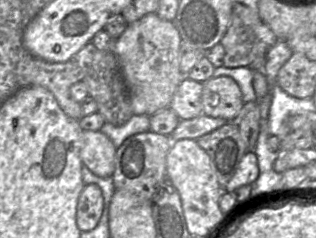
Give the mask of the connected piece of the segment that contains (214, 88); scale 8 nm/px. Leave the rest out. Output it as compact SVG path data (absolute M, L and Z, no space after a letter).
M221 76L212 77L202 84L203 114L236 122L244 106L237 82L231 77Z

